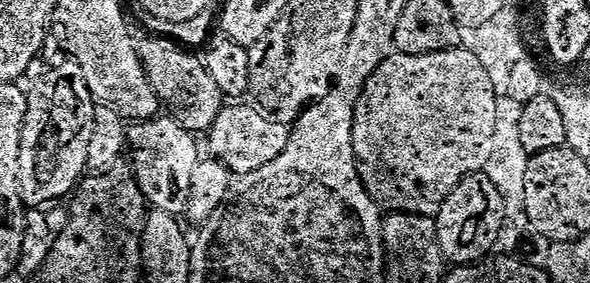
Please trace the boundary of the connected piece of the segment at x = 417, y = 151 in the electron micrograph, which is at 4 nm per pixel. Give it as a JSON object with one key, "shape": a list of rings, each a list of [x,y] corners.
{"shape":[[[458,48],[456,50],[436,50],[433,54],[403,54],[394,52],[365,82],[359,104],[353,113],[353,147],[357,157],[357,170],[361,174],[361,182],[373,201],[382,208],[402,214],[420,214],[435,216],[439,208],[447,200],[447,196],[469,174],[479,174],[484,171],[487,160],[491,160],[493,141],[498,138],[497,130],[497,94],[498,87],[493,86],[488,70],[479,62],[479,57],[470,51]]]}

